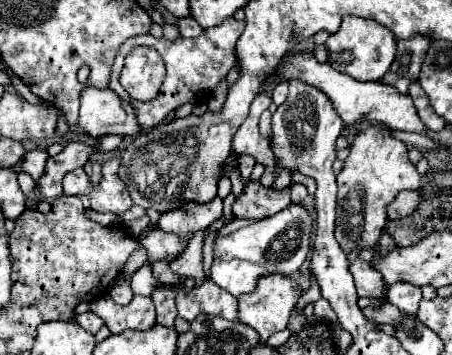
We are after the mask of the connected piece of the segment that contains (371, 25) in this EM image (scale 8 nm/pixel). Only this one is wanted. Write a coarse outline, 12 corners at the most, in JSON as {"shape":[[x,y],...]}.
{"shape":[[346,16],[326,40],[328,64],[380,80],[396,56],[382,24]]}

